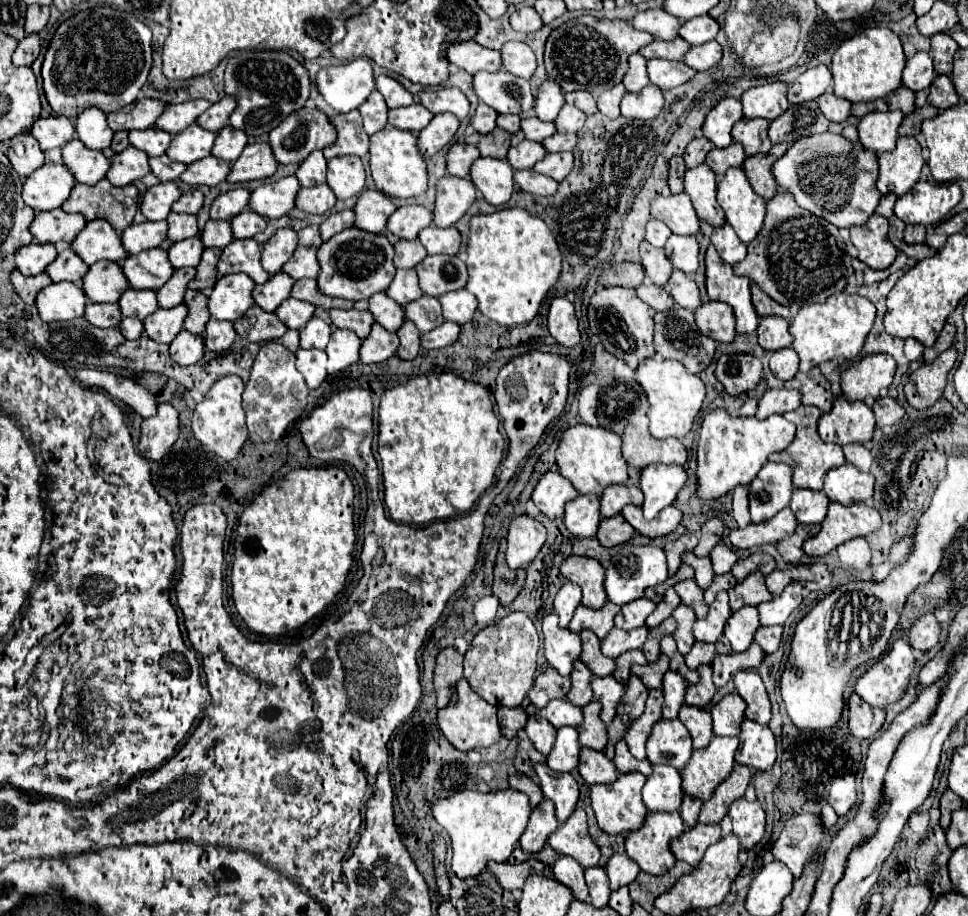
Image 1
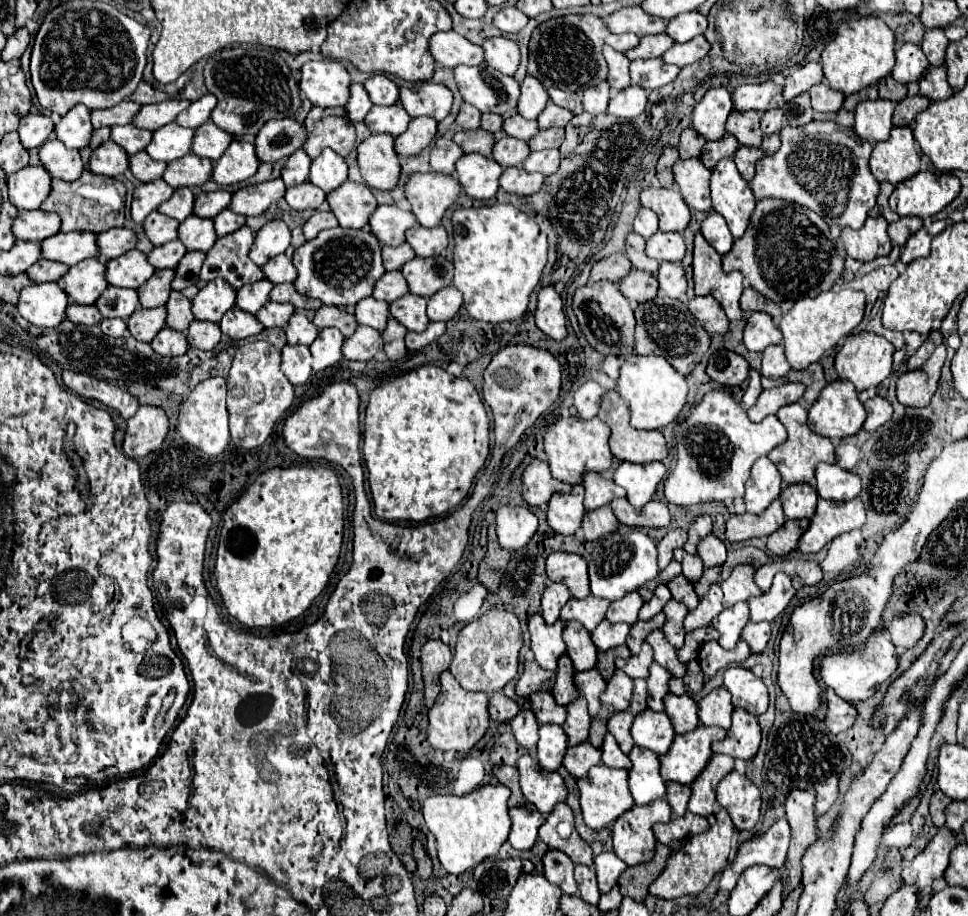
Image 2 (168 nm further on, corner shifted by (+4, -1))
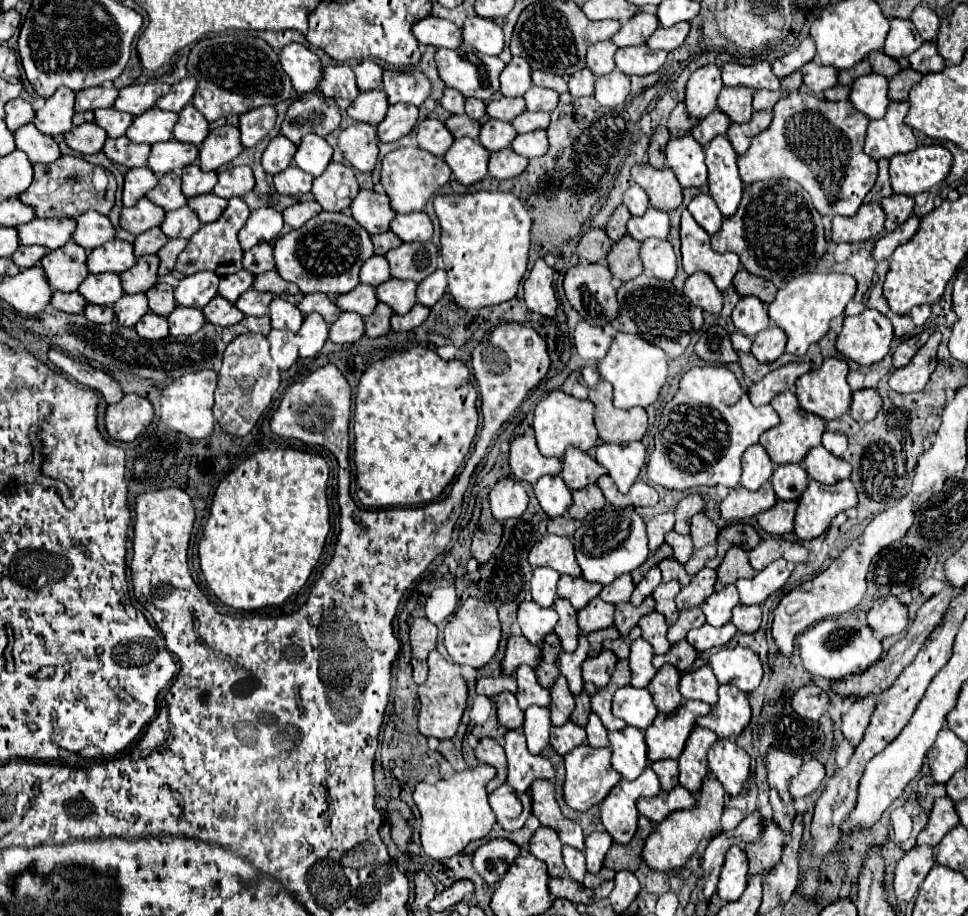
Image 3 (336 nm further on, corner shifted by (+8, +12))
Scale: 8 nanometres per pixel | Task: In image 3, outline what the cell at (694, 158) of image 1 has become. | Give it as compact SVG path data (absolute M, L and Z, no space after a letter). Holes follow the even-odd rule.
M678 104L678 106L672 110L672 114L670 114L668 130L670 130L670 134L672 134L674 138L680 138L680 136L690 134L690 130L692 130L696 124L698 124L698 120L692 118L692 116L688 116L686 106L684 106L684 104Z

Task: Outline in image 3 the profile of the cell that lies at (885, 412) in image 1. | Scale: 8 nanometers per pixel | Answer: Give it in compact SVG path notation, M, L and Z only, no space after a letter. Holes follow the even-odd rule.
M864 388L864 390L854 392L850 416L852 416L856 422L864 424L864 422L874 420L880 408L882 408L882 398L880 398L880 394L878 394L874 388Z

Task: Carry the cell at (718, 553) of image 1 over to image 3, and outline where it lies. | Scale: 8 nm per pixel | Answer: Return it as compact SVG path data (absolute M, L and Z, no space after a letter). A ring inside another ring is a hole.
M696 514L692 518L692 542L694 542L694 548L702 548L702 546L708 546L708 544L714 544L716 538L718 538L718 526L706 518L706 514Z

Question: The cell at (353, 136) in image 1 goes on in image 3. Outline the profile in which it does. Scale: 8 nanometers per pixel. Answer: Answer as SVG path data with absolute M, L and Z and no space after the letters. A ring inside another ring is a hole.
M310 92L302 94L288 108L280 132L294 144L300 144L300 140L310 132L328 136L340 126L340 118L342 116L336 100L324 98L322 92Z

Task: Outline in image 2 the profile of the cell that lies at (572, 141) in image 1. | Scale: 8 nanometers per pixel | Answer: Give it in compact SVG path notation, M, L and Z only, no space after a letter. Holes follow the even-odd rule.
M552 127L538 131L532 141L528 141L530 151L540 151L540 149L558 149L564 141L564 129L562 127Z

